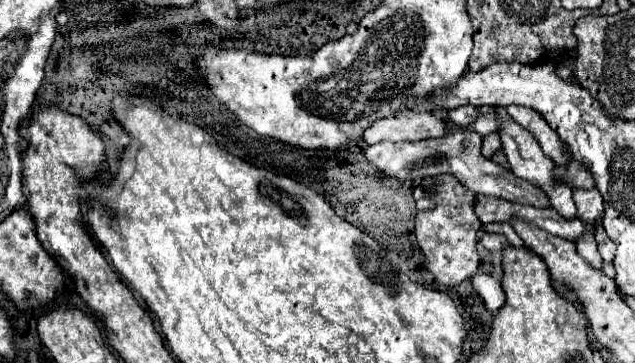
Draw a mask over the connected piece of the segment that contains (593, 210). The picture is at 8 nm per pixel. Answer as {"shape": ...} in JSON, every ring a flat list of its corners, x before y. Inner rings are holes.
{"shape":[[575,190,573,200,577,204,577,218,585,218,585,222,597,222,603,214,603,198,593,190]]}

